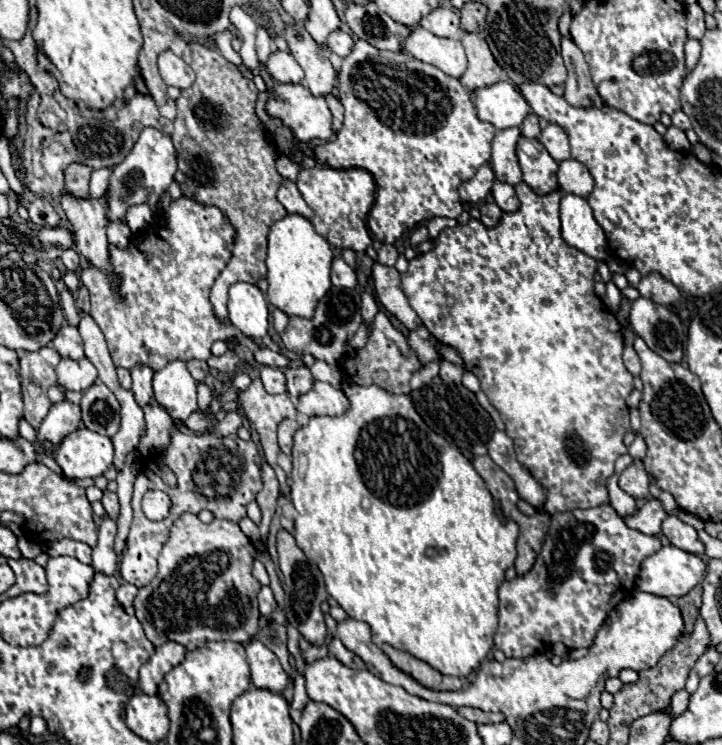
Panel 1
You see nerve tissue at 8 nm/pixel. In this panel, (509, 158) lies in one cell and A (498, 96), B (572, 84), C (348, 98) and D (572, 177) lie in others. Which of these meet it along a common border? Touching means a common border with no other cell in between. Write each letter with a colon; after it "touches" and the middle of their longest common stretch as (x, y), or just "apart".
A: touches (508, 127)
B: apart
C: touches (490, 146)
D: apart

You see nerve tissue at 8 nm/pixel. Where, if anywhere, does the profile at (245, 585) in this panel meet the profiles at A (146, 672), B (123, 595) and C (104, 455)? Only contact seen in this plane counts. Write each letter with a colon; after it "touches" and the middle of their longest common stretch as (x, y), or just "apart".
A: touches (173, 641)
B: touches (134, 597)
C: apart

